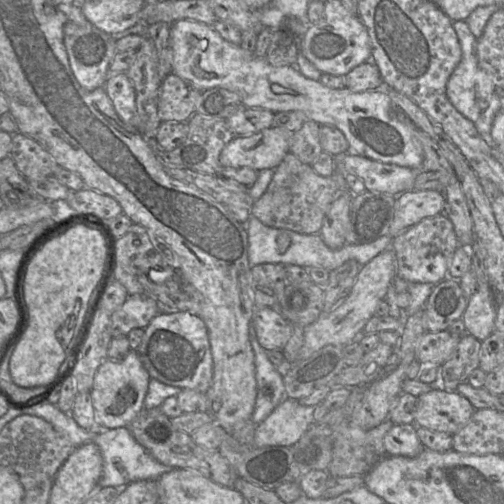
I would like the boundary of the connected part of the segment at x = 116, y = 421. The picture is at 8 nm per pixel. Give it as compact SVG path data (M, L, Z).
M130 350L122 360L105 359L97 369L90 394L95 417L103 429L127 427L142 411L150 375L136 350Z

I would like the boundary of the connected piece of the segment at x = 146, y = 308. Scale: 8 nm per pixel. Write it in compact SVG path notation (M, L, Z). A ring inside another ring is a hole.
M128 295L124 304L110 315L111 336L127 336L132 329L145 329L159 313L158 304L153 298Z

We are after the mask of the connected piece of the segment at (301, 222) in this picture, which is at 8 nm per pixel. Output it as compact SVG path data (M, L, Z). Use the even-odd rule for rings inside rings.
M288 153L274 169L265 193L251 205L250 213L272 228L300 234L318 234L327 211L338 194L338 184L333 176L318 175L311 165L302 163L295 155Z

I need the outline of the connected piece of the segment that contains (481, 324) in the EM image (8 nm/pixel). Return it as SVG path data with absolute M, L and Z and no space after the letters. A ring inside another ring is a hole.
M484 279L484 283L477 287L470 298L461 320L467 334L481 342L494 333L495 317L493 293L488 279Z

